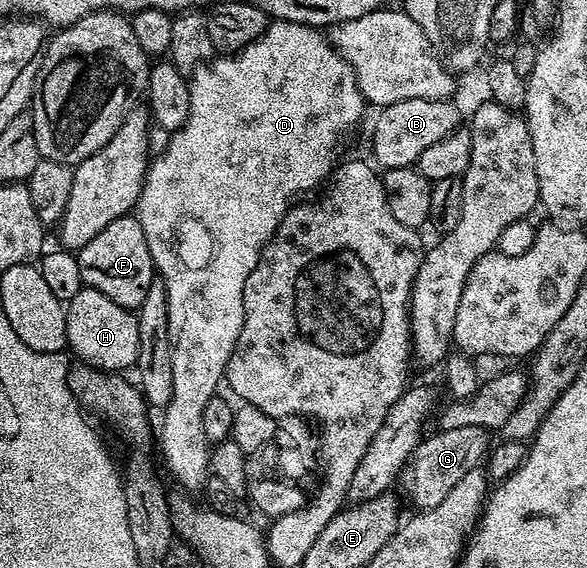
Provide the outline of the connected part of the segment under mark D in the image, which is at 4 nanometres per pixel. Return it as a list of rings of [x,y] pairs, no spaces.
[[[272,21],[267,31],[253,44],[241,48],[236,54],[216,56],[200,65],[190,75],[191,103],[189,104],[189,120],[169,140],[164,154],[156,157],[148,165],[147,179],[143,182],[137,217],[145,232],[145,240],[149,244],[151,259],[158,277],[161,279],[167,303],[169,304],[169,336],[171,337],[171,363],[173,364],[173,396],[162,411],[163,427],[157,430],[157,446],[163,449],[163,458],[172,476],[180,482],[187,492],[202,491],[211,474],[211,448],[213,443],[205,436],[204,413],[205,404],[220,393],[219,382],[224,381],[229,356],[233,356],[233,348],[237,344],[237,336],[241,336],[243,327],[243,297],[245,296],[245,280],[249,280],[249,272],[257,268],[263,255],[267,241],[275,235],[279,221],[287,211],[296,205],[310,190],[318,191],[330,179],[332,170],[340,161],[338,146],[343,137],[354,128],[363,114],[365,99],[359,91],[359,83],[355,81],[355,69],[346,62],[331,45],[330,37],[322,29],[297,24],[296,22]]]

